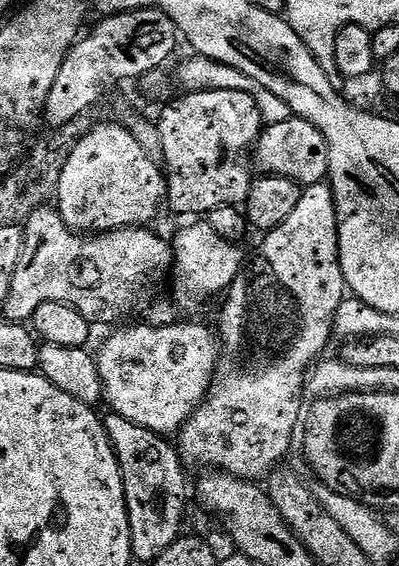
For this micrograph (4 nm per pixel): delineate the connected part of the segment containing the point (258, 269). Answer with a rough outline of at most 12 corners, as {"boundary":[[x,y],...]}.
{"boundary":[[306,185],[221,309],[186,466],[261,479],[347,296],[333,186]]}

